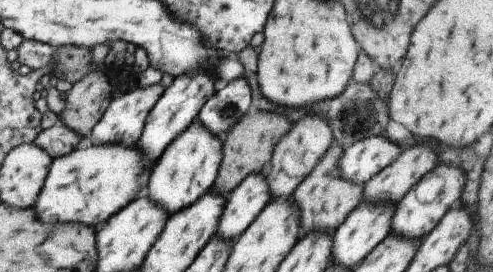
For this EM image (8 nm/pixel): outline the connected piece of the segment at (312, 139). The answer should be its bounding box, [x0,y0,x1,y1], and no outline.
[265,115,332,201]

